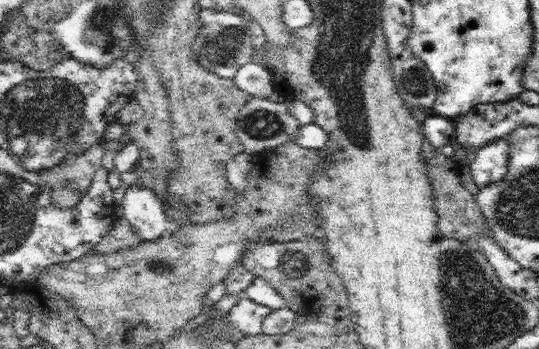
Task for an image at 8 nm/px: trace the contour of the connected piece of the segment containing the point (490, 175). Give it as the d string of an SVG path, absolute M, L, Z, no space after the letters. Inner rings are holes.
M496 138L476 150L469 166L471 167L472 178L479 189L492 184L492 182L498 182L506 176L508 157L508 139Z

